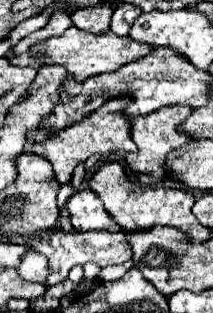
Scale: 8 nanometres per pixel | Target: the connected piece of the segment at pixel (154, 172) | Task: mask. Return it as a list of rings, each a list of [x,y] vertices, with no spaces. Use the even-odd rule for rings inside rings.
[[[167,106],[167,108],[159,108],[159,112],[151,112],[151,116],[131,118],[131,140],[137,144],[137,154],[125,154],[125,152],[117,152],[117,154],[127,162],[137,182],[155,186],[163,182],[163,178],[167,178],[167,174],[163,172],[163,160],[171,150],[189,142],[185,136],[179,136],[179,132],[175,132],[177,124],[181,124],[189,114],[191,114],[189,108]]]

